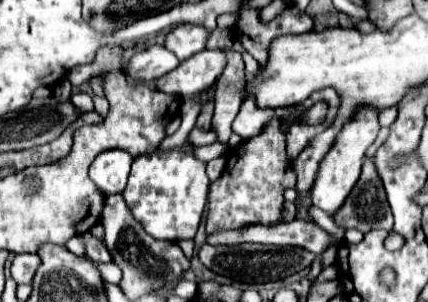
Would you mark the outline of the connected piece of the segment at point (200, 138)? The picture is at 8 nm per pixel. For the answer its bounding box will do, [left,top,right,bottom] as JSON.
[188,128,216,146]

